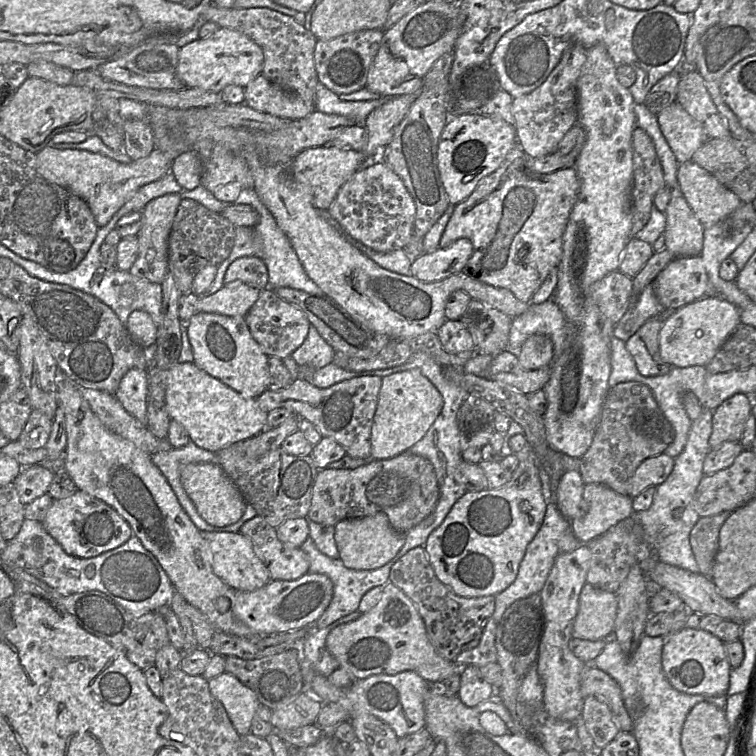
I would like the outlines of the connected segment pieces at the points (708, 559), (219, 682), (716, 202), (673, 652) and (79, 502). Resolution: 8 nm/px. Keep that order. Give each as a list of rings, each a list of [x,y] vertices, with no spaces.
[[[724,511],[713,516],[700,517],[690,533],[690,544],[700,573],[708,578],[712,577],[720,529],[731,513]]]
[[[223,672],[208,680],[209,691],[225,708],[239,736],[251,733],[251,723],[261,705],[256,694],[234,675]]]
[[[692,160],[679,164],[677,180],[704,228],[721,221],[742,204],[735,193]]]
[[[683,627],[669,636],[662,650],[662,668],[670,684],[681,692],[707,696],[727,695],[731,664],[725,643],[706,630]]]
[[[80,490],[54,500],[42,524],[68,555],[78,558],[96,557],[123,545],[134,535],[130,525],[112,507]]]

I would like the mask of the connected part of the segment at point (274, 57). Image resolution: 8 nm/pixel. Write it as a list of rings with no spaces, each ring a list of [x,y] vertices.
[[[208,8],[202,19],[219,27],[238,31],[259,45],[264,54],[261,74],[270,82],[299,96],[307,105],[315,107],[315,91],[319,83],[314,63],[316,37],[292,17],[269,8]]]

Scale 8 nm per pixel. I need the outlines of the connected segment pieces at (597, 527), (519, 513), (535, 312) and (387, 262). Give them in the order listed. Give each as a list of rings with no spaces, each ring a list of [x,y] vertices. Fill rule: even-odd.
[[[585,484],[583,498],[587,504],[586,514],[570,521],[574,536],[582,544],[591,542],[634,513],[633,498],[629,495],[619,494],[603,484]]]
[[[528,441],[522,451],[515,454],[520,462],[511,481],[500,488],[467,491],[423,546],[437,578],[459,596],[495,596],[505,590],[516,579],[526,548],[543,523],[548,503],[542,491],[537,455],[530,450]]]
[[[553,299],[541,304],[529,302],[526,312],[512,318],[506,350],[518,353],[524,342],[534,334],[546,335],[551,339],[554,358],[562,353],[564,342],[568,339],[568,322]]]
[[[337,230],[337,232],[352,246],[361,251],[364,255],[366,255],[373,262],[378,264],[380,267],[390,270],[392,272],[396,272],[402,275],[411,275],[411,264],[412,260],[405,252],[404,249],[396,249],[390,252],[377,252],[373,249],[365,246],[361,242],[355,240],[351,237],[347,232],[341,233]]]

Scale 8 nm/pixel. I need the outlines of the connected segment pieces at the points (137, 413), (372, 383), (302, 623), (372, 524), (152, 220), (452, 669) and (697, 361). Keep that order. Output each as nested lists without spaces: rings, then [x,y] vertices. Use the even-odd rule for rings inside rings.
[[[130,369],[121,379],[114,396],[128,413],[147,426],[147,370]]]
[[[358,376],[328,388],[317,388],[306,380],[296,379],[285,389],[264,391],[256,402],[264,412],[285,408],[311,422],[322,437],[337,441],[353,458],[371,457],[371,430],[382,385],[379,376]]]
[[[308,572],[295,580],[271,580],[254,591],[237,591],[231,610],[258,635],[288,632],[314,625],[330,604],[333,591],[333,583],[326,575]]]
[[[385,513],[350,518],[334,526],[334,540],[343,564],[353,570],[374,570],[391,561],[405,543],[405,533],[395,530]]]
[[[169,193],[151,200],[141,211],[141,228],[136,235],[138,257],[128,270],[133,276],[161,284],[168,271],[168,239],[177,209],[182,200],[179,193]]]
[[[390,581],[384,586],[378,603],[357,620],[337,626],[326,638],[326,648],[353,679],[373,675],[395,675],[413,671],[430,685],[441,684],[448,677],[461,674],[466,666],[441,657],[432,646],[425,623],[411,599]]]
[[[706,296],[686,304],[662,322],[659,332],[660,356],[673,367],[705,367],[740,322],[738,308],[721,297]]]

